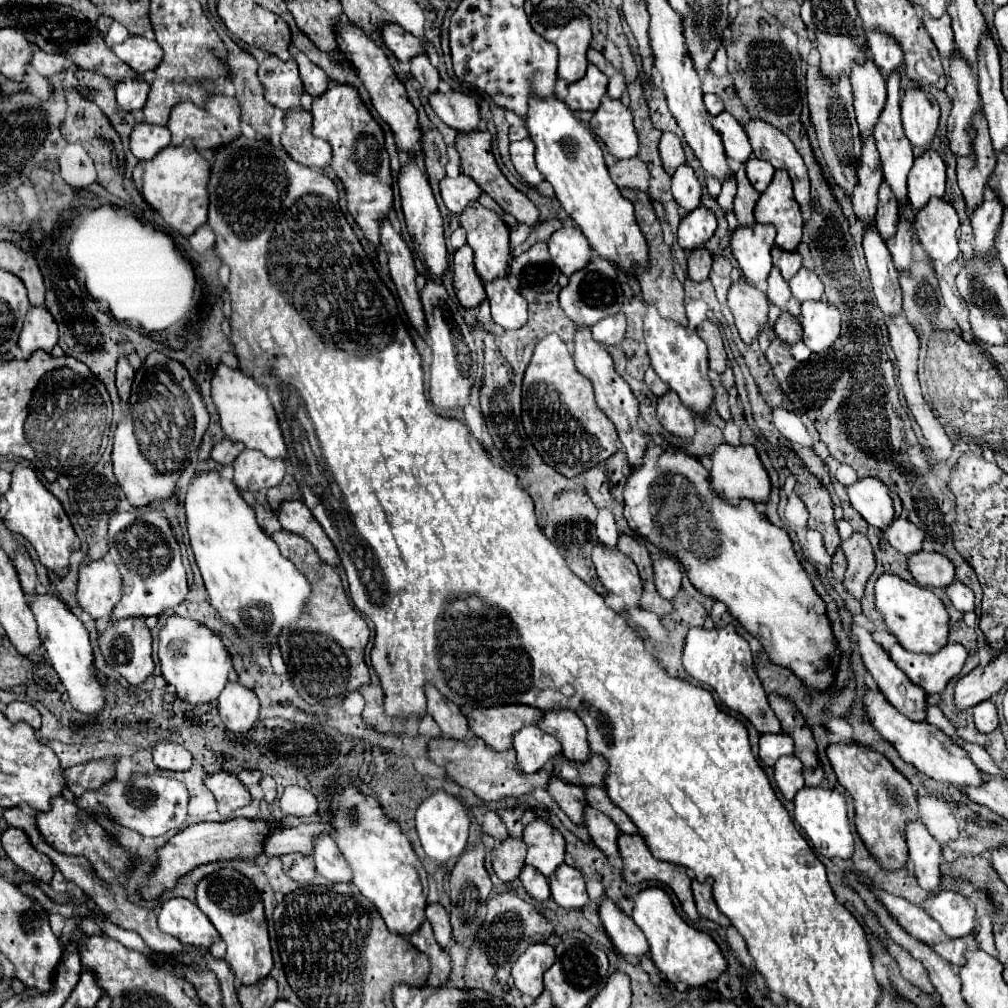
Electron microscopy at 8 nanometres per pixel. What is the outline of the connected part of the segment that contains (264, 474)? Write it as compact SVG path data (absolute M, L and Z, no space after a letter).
M245 449L233 463L235 467L235 485L239 489L261 491L281 483L285 477L285 459L269 459L261 451Z

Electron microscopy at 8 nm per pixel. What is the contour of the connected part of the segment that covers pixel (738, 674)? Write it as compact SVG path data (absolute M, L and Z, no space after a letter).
M733 625L721 629L691 627L687 633L687 643L683 649L683 667L701 685L709 685L717 691L719 699L733 711L741 713L753 723L759 733L781 733L781 725L769 707L767 693L753 669L753 655L749 643L735 631Z

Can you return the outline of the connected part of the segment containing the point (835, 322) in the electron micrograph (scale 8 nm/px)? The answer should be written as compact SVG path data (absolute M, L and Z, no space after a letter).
M805 301L801 305L803 341L813 353L827 351L839 337L841 313L825 301Z

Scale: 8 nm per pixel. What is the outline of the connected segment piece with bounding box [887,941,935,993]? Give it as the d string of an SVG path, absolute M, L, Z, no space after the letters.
M889 941L889 943L887 943L887 951L889 951L889 955L899 963L901 975L903 975L909 983L913 983L915 987L919 987L919 989L925 991L925 993L933 993L933 991L935 991L933 985L931 985L931 981L929 981L929 977L927 977L925 967L921 965L921 961L913 959L913 957L907 953L907 949L903 949L903 947L897 945L895 941Z

